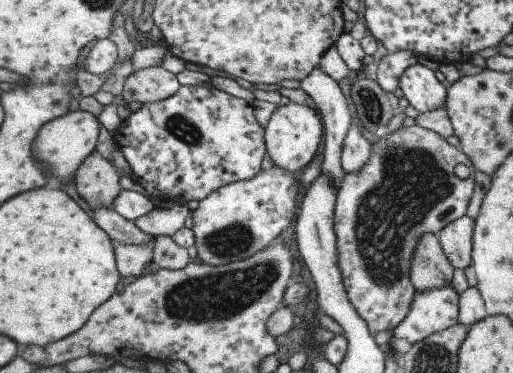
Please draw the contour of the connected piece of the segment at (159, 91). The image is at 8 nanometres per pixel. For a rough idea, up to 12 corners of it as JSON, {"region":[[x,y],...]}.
{"region":[[161,67],[130,73],[125,103],[155,103],[179,87]]}

